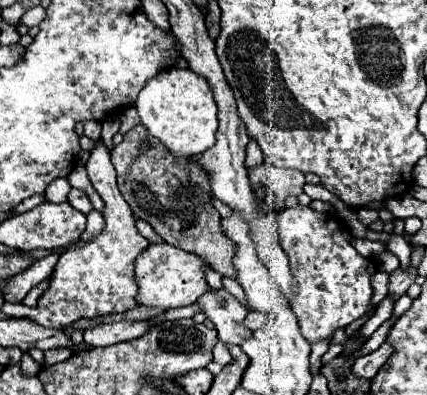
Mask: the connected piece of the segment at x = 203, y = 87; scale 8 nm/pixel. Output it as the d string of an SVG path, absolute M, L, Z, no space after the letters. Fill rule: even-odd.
M164 69L152 77L138 95L136 109L140 113L142 125L150 135L158 137L172 153L178 155L200 155L216 143L216 101L206 77L190 69Z

